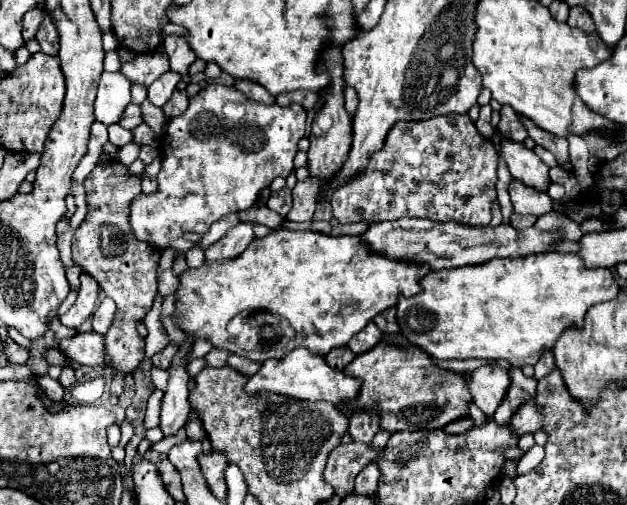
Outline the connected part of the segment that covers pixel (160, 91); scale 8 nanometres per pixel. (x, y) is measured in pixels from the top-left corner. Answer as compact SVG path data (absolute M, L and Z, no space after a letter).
M174 71L164 73L160 79L156 79L156 81L148 87L148 99L150 99L154 105L162 107L162 105L170 99L170 95L172 95L172 91L176 89L176 83L178 83L178 81L190 83L190 75L180 75L180 73L174 73Z

